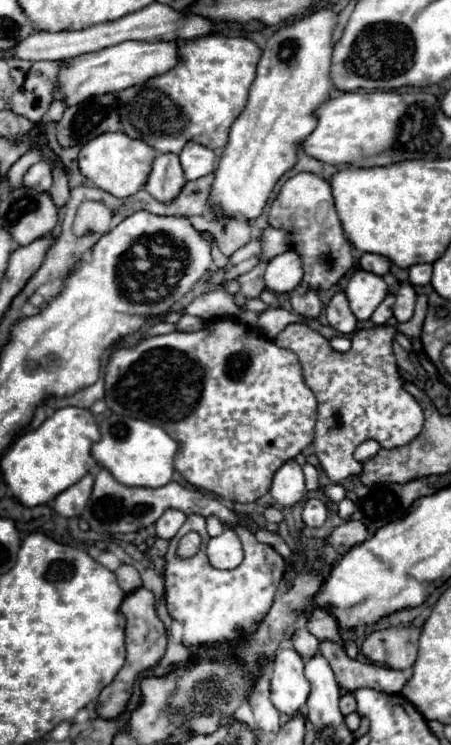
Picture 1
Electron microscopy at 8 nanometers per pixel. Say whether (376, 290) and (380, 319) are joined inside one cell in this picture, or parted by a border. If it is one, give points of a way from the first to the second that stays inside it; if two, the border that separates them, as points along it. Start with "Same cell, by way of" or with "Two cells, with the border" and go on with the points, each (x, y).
Two cells, with the border (371, 319), (372, 313), (376, 311), (378, 305), (380, 305), (380, 303), (386, 298), (386, 295), (391, 290)

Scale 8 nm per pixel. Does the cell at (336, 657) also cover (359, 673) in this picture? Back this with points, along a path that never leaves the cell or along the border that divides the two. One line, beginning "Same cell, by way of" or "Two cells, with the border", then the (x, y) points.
Same cell, by way of (349, 666)

